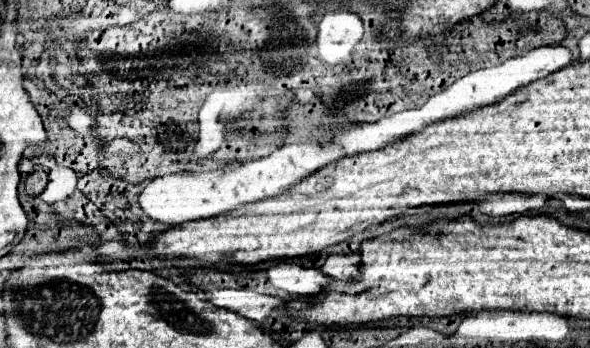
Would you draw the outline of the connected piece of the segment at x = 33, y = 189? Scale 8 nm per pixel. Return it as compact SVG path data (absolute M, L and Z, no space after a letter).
M37 167L29 177L27 177L27 181L25 181L25 189L27 189L27 193L31 195L31 197L37 197L37 195L41 195L43 191L45 191L45 187L47 187L47 173L41 169L41 167Z

